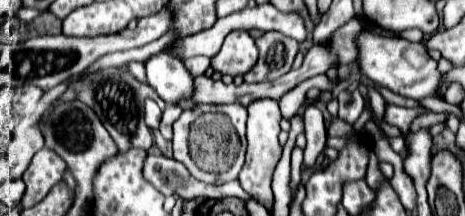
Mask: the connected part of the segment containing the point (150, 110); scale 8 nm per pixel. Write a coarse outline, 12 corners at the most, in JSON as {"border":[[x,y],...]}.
{"border":[[153,100],[145,102],[145,118],[151,130],[159,126],[161,110]]}

